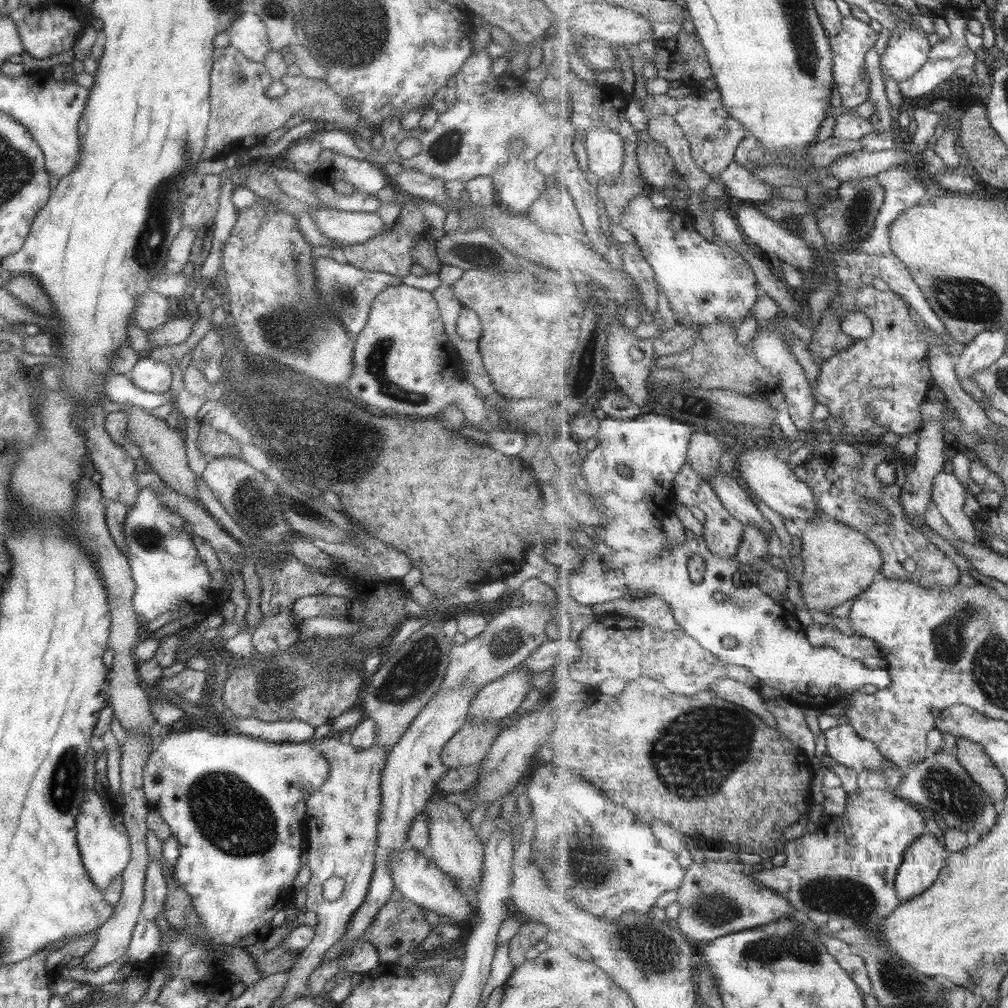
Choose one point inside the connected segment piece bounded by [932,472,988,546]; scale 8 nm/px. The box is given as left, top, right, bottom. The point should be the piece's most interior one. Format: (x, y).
(949, 494)

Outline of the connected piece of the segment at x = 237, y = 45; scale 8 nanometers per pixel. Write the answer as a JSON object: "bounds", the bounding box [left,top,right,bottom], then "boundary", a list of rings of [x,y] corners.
{"bounds":[224,10,270,63],"boundary":[[[250,10],[233,19],[224,33],[228,45],[251,62],[263,63],[263,57],[270,51],[264,24]]]}

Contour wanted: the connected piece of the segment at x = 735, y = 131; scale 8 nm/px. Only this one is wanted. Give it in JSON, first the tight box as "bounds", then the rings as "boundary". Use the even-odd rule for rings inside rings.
{"bounds":[637,89,750,179],"boundary":[[[715,89],[705,96],[687,96],[674,98],[664,94],[647,94],[644,100],[637,100],[642,111],[649,119],[662,114],[671,114],[676,124],[680,126],[684,137],[690,143],[690,152],[696,166],[709,177],[716,179],[734,162],[737,147],[750,136],[746,126],[728,111],[722,92]]]}

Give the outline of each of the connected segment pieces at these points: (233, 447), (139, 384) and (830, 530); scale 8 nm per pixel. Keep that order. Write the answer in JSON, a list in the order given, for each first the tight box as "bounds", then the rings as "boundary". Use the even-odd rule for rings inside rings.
[{"bounds":[196,424,239,458],"boundary":[[[200,424],[196,438],[196,446],[201,454],[212,457],[237,457],[239,458],[239,443],[227,434],[217,432],[206,424]]]},{"bounds":[127,355,170,395],"boundary":[[[146,355],[138,360],[127,376],[133,386],[150,394],[161,395],[170,390],[170,368]]]},{"bounds":[798,513,884,615],"boundary":[[[817,513],[801,528],[804,572],[798,575],[798,579],[804,604],[809,608],[807,610],[831,615],[831,608],[857,597],[881,577],[884,563],[882,552],[864,532],[827,513]]]}]

